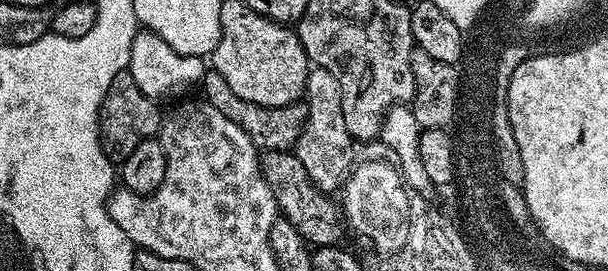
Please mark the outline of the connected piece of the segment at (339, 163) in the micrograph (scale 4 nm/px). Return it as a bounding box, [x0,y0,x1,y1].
[296,68,352,195]

